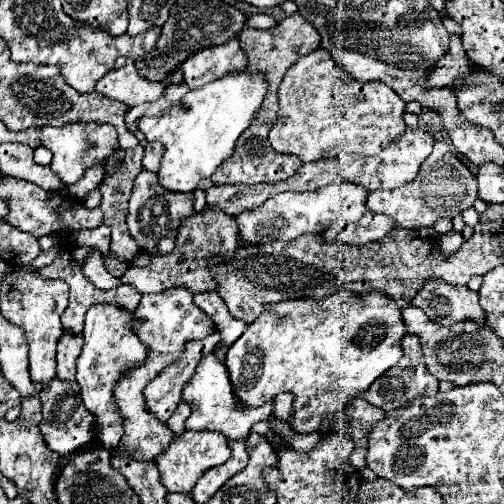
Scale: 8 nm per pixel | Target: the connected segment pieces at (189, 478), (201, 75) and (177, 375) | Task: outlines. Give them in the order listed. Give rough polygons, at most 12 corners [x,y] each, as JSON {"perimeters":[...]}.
{"perimeters":[[[221,432],[173,438],[157,458],[161,484],[189,494],[231,452]],[[237,38],[181,64],[185,84],[201,88],[247,68]],[[191,342],[143,390],[145,406],[167,422],[181,402],[207,342]]]}

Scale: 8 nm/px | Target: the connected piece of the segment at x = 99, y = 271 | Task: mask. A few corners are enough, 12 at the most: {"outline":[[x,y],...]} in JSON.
{"outline":[[99,250],[81,264],[87,280],[101,290],[120,284],[104,267]]}

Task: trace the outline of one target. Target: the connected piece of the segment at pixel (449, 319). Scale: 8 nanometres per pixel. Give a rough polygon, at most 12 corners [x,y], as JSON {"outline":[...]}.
{"outline":[[427,280],[413,298],[435,324],[485,320],[477,292]]}

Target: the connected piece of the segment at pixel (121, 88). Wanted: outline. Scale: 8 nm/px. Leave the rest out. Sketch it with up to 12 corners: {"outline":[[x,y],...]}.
{"outline":[[135,64],[107,72],[93,88],[137,106],[163,96],[165,84],[137,76]]}

